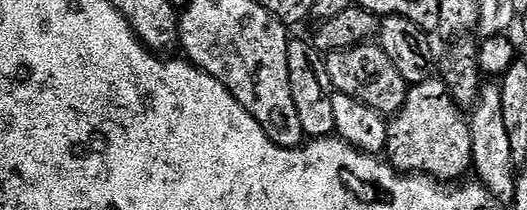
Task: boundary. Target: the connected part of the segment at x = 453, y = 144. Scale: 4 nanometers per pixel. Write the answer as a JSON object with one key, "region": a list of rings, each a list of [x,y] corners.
{"region":[[[434,77],[410,86],[403,109],[392,116],[385,155],[389,166],[402,173],[424,173],[430,179],[442,181],[466,178],[465,170],[468,172],[473,166],[469,120],[441,78]]]}

